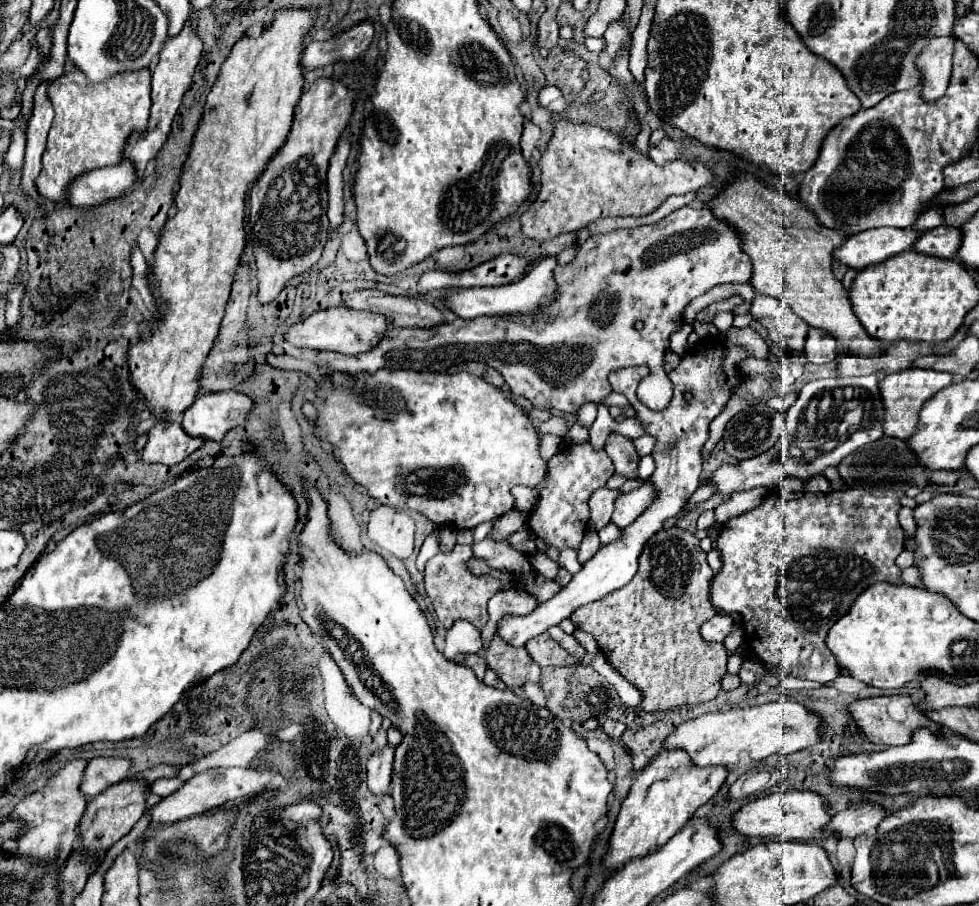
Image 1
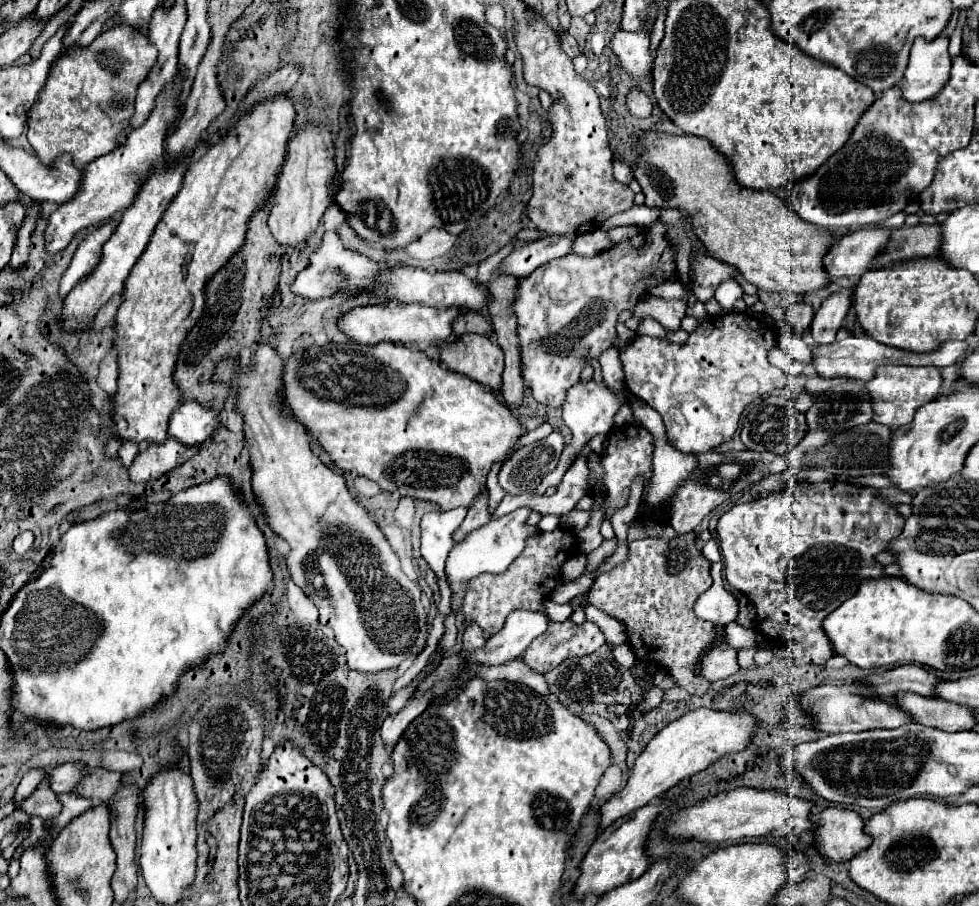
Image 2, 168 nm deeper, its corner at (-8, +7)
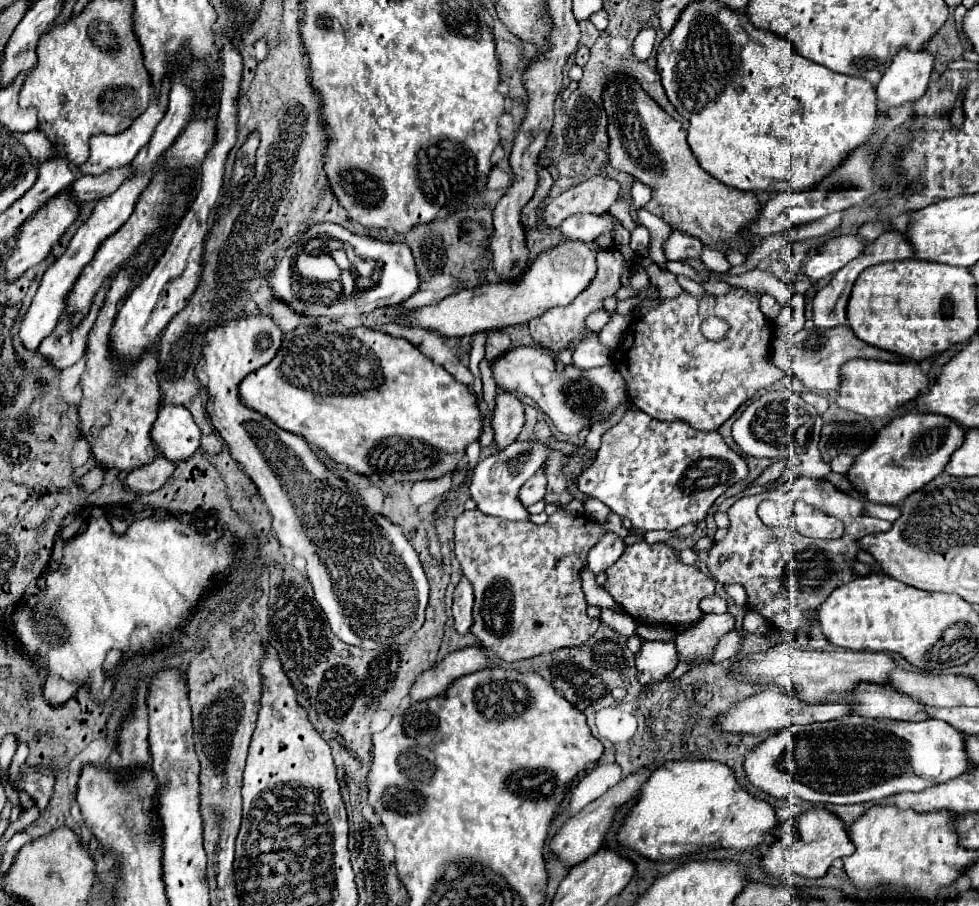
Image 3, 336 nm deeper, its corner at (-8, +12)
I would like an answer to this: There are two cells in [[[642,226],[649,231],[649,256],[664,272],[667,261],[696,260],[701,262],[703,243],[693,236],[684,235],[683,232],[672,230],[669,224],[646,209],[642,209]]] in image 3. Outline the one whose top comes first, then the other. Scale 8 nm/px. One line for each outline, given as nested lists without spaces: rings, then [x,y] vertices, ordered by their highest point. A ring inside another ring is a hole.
[[[642,209],[640,213],[642,226],[649,231],[649,246],[647,246],[649,256],[654,264],[657,264],[664,272],[667,272],[667,258],[664,254],[664,244],[671,235],[672,228],[646,209]]]
[[[672,230],[664,244],[664,254],[667,261],[696,260],[701,262],[703,248],[703,243],[700,243],[695,237]]]

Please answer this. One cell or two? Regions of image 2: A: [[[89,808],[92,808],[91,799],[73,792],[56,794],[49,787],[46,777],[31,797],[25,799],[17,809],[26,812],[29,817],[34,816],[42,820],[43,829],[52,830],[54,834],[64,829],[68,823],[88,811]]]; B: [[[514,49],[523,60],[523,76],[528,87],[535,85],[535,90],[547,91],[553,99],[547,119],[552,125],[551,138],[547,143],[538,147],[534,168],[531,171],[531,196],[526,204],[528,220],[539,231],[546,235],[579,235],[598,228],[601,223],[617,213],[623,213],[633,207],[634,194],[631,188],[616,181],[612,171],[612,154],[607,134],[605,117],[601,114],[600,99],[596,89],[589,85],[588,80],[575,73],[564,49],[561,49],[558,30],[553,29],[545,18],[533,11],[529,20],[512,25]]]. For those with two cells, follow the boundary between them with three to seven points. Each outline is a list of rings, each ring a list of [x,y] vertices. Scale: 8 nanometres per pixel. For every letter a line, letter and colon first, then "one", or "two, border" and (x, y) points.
A: two, border (57, 794), (56, 798), (61, 805), (60, 811), (54, 817), (42, 820)
B: one

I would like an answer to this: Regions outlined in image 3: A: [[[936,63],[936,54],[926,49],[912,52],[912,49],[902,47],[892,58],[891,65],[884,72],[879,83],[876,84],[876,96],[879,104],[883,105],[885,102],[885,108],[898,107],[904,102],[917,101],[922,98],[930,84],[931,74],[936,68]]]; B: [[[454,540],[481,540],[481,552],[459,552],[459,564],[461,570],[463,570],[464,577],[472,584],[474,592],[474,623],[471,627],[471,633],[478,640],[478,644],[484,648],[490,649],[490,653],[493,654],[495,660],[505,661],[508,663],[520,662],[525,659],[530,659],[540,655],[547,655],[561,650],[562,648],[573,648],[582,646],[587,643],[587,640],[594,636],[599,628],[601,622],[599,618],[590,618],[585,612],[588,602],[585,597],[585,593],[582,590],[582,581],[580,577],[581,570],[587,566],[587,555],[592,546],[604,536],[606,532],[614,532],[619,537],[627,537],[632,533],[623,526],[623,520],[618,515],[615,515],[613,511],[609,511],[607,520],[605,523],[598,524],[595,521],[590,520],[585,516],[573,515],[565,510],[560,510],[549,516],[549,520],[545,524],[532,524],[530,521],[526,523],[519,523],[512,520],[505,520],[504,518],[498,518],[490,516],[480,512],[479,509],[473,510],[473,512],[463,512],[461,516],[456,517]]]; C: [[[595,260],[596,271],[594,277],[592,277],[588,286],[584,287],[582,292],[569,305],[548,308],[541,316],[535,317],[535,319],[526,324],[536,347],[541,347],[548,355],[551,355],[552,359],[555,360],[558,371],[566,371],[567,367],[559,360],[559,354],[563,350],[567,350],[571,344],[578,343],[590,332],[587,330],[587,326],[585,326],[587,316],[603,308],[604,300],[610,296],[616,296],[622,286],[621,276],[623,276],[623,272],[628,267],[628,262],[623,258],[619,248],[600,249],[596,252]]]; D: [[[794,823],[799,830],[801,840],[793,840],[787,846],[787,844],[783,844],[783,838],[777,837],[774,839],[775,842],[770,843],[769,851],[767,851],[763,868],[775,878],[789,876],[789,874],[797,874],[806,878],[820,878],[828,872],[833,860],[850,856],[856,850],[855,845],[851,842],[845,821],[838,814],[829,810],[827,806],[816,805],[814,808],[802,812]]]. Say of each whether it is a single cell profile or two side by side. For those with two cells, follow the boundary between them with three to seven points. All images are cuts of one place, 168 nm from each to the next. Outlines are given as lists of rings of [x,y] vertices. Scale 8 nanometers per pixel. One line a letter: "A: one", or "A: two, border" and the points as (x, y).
A: one
B: one
C: one
D: one

